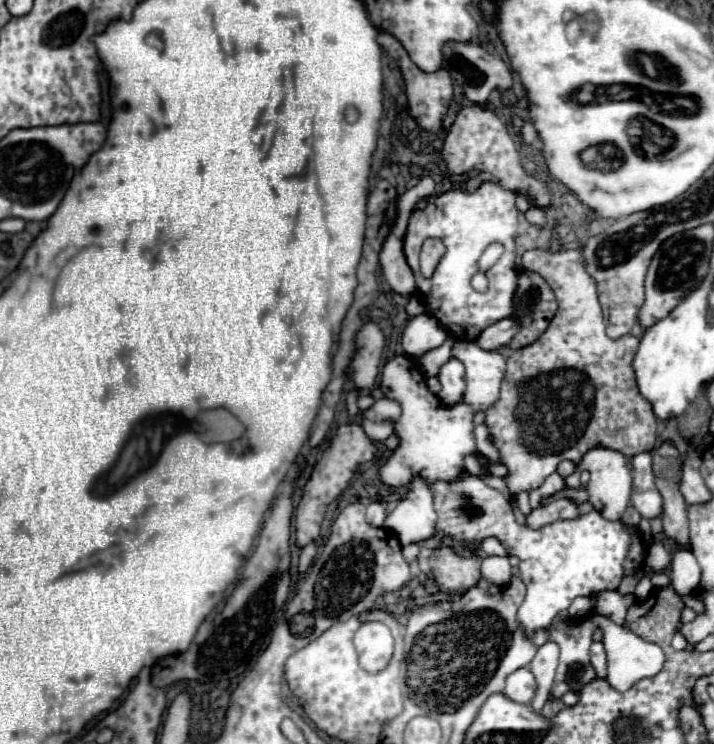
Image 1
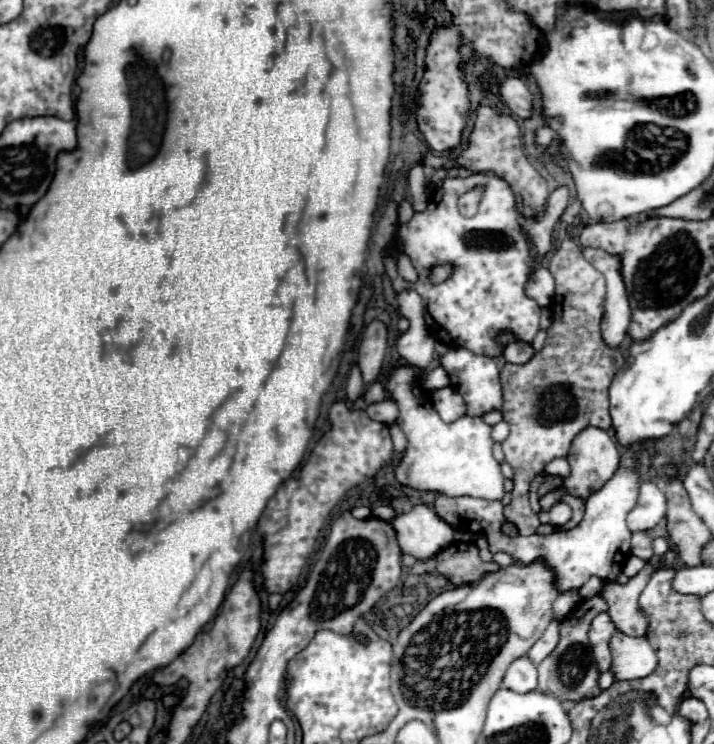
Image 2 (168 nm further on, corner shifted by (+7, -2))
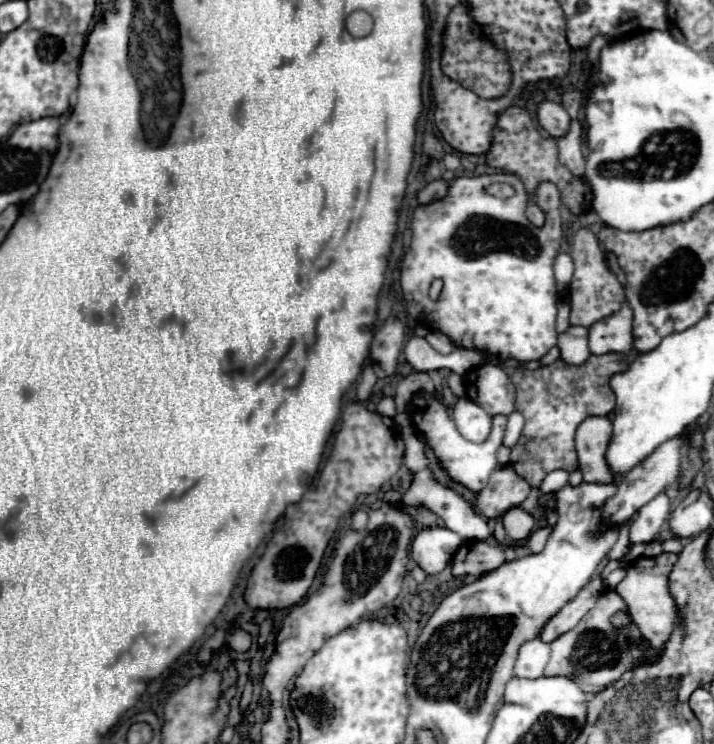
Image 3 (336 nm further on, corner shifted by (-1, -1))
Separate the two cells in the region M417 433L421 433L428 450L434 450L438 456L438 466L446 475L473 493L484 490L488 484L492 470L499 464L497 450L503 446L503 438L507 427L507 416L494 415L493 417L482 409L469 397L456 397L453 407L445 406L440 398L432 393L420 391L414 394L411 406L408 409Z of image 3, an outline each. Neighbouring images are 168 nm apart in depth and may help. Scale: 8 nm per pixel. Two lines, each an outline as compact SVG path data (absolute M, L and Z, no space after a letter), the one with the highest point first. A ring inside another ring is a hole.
M420 391L414 394L411 406L408 409L409 416L412 417L413 425L417 433L421 433L428 450L434 450L438 456L438 466L446 472L446 475L473 493L479 493L484 490L488 484L489 476L492 470L499 464L497 462L497 450L503 446L503 438L507 427L507 416L494 415L492 417L492 428L488 439L484 442L469 442L460 435L454 425L453 417L450 410L445 406L440 398L435 397L432 393Z
M466 395L456 397L450 415L460 435L469 442L480 443L488 439L492 417Z

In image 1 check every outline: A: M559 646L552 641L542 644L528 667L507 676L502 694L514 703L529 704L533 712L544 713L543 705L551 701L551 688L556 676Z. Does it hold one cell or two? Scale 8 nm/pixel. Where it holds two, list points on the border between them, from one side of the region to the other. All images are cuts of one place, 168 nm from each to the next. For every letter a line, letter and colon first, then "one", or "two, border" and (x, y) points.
A: two, border (528, 667), (535, 680), (535, 692), (529, 703)

